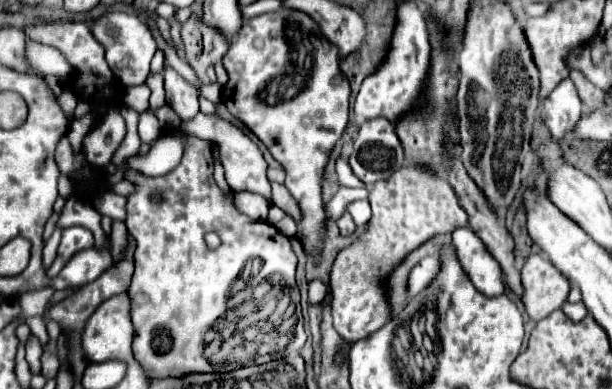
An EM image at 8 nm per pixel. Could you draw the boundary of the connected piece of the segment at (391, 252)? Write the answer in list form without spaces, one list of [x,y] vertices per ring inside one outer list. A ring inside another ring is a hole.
[[[407,164],[387,180],[375,182],[369,188],[369,204],[373,218],[367,230],[337,254],[331,270],[333,328],[351,344],[369,338],[369,334],[375,334],[393,318],[389,286],[379,286],[377,276],[383,270],[391,274],[413,250],[433,236],[451,234],[457,226],[467,226],[467,214],[461,210],[461,202],[449,182],[415,164]]]

